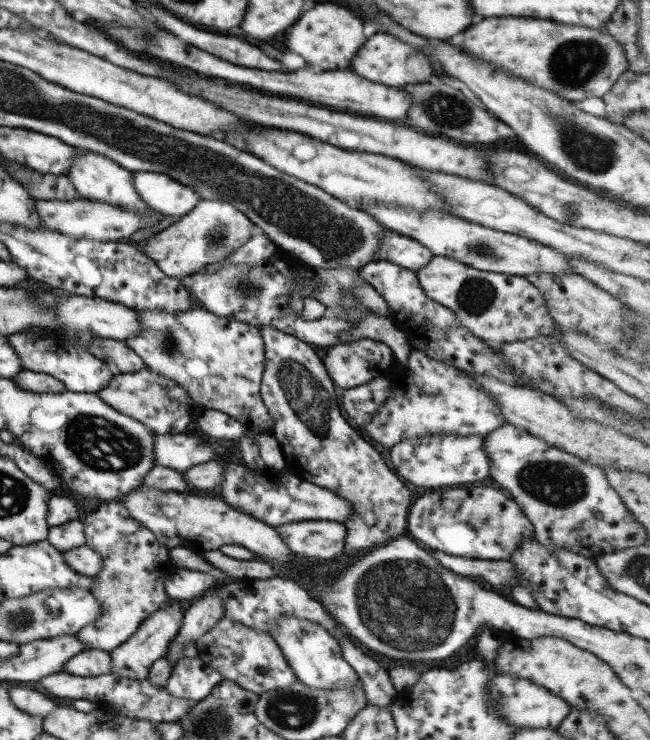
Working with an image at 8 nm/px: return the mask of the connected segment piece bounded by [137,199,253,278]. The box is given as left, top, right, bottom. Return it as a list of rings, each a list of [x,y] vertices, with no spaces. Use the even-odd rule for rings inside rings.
[[[199,199],[199,202],[187,214],[166,222],[163,229],[157,232],[151,231],[146,234],[145,239],[137,244],[137,247],[145,258],[149,258],[167,276],[182,278],[201,271],[207,265],[223,261],[227,255],[237,250],[236,248],[239,248],[241,243],[250,237],[249,230],[252,225],[244,214],[229,203]]]

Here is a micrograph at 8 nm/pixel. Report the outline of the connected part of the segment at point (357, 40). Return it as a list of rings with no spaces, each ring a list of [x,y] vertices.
[[[317,4],[303,12],[299,20],[285,34],[285,44],[291,52],[299,54],[307,64],[317,64],[323,70],[347,70],[349,60],[363,44],[361,20],[357,20],[349,10],[335,4]]]

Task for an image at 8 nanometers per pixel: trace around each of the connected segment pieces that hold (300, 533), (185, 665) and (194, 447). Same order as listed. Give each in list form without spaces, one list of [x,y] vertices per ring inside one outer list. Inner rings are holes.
[[[328,520],[297,521],[275,528],[295,558],[329,560],[340,558],[345,544],[343,523]]]
[[[200,656],[181,657],[165,681],[164,689],[175,698],[198,701],[205,698],[222,676]]]
[[[182,433],[155,435],[153,434],[154,464],[183,472],[195,465],[211,461],[213,450],[203,445],[198,437]]]

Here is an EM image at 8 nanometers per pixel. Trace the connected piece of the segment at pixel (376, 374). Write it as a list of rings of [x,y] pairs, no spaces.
[[[366,337],[350,343],[330,346],[329,350],[325,350],[325,354],[323,350],[320,352],[328,377],[335,386],[344,390],[365,384],[374,378],[385,378],[391,370],[396,370],[391,350],[384,343]]]

